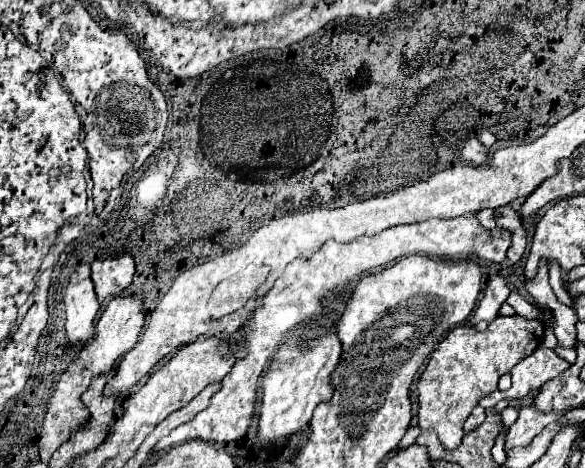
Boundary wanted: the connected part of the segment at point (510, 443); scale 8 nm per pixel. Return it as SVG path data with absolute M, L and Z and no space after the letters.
M534 405L522 407L518 421L510 427L510 431L506 435L506 449L516 447L516 445L528 445L536 437L536 433L540 433L548 423L554 423L556 419L560 419L566 411L568 409L564 409L560 413L558 411L542 413Z

